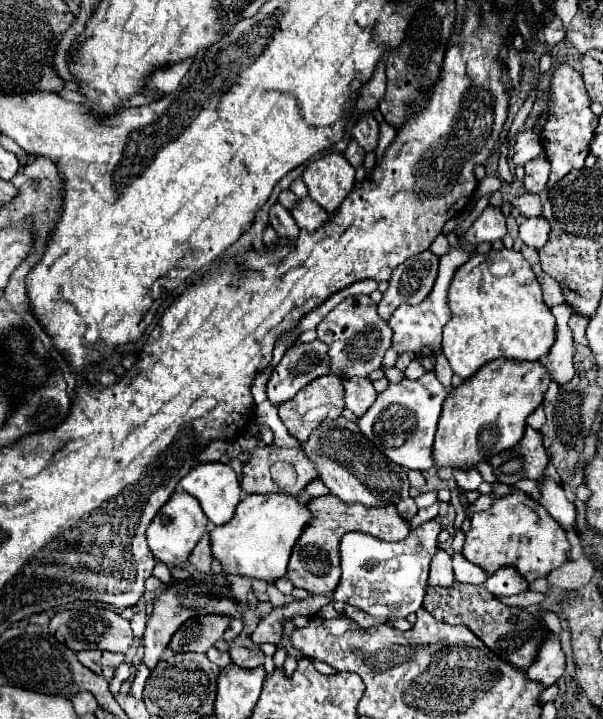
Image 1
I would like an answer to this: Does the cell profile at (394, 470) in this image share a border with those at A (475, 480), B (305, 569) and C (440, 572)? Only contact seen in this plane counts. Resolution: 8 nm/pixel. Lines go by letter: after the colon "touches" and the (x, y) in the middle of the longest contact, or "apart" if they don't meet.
A: apart
B: touches (359, 503)
C: apart

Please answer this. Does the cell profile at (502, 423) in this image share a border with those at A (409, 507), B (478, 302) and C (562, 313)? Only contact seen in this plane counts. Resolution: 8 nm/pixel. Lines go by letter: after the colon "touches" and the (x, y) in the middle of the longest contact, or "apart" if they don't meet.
A: apart
B: touches (504, 358)
C: touches (547, 369)

